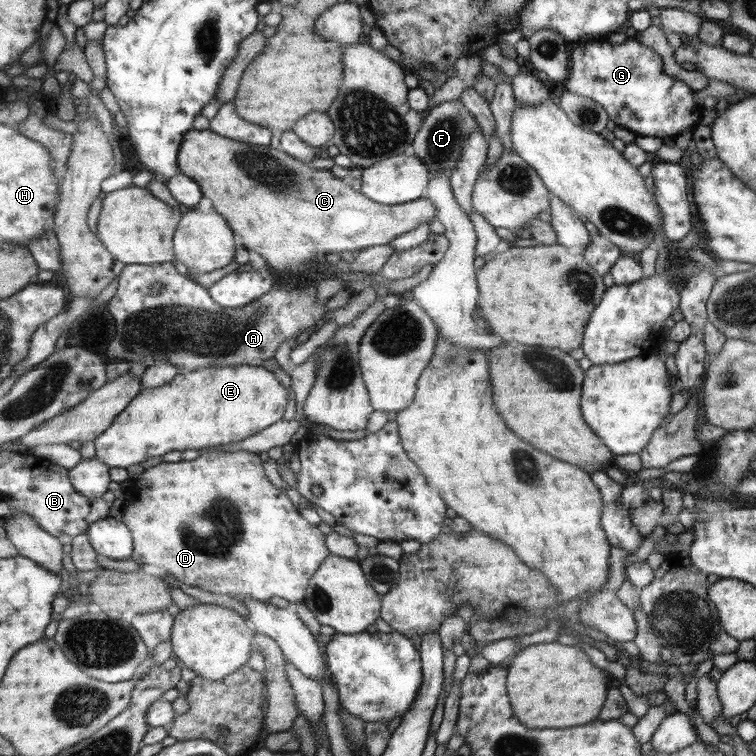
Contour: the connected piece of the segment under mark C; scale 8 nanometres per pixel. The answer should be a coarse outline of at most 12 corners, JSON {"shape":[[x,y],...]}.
{"shape":[[189,130],[195,179],[277,280],[437,216],[280,150]]}

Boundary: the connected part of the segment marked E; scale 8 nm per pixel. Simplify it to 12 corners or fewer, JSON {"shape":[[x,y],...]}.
{"shape":[[260,366],[178,373],[93,440],[127,468],[275,425],[288,390]]}

